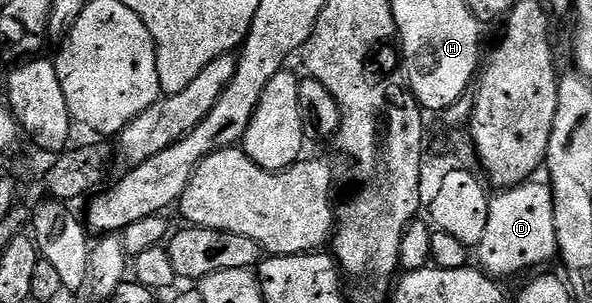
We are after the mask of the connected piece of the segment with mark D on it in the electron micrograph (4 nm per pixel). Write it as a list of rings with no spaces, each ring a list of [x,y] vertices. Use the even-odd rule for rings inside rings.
[[[528,181],[517,187],[498,192],[489,205],[489,221],[485,224],[485,237],[477,248],[478,266],[493,277],[515,275],[530,267],[539,267],[556,258],[557,225],[553,209],[553,193],[546,182]]]

